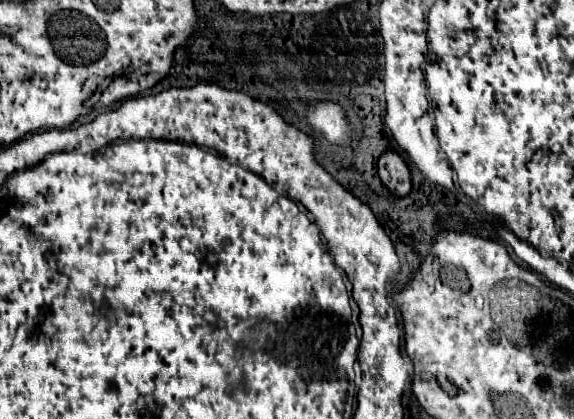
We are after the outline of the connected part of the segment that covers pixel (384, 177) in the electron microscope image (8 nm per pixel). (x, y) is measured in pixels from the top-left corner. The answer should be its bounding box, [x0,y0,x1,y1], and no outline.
[377,150,411,196]

